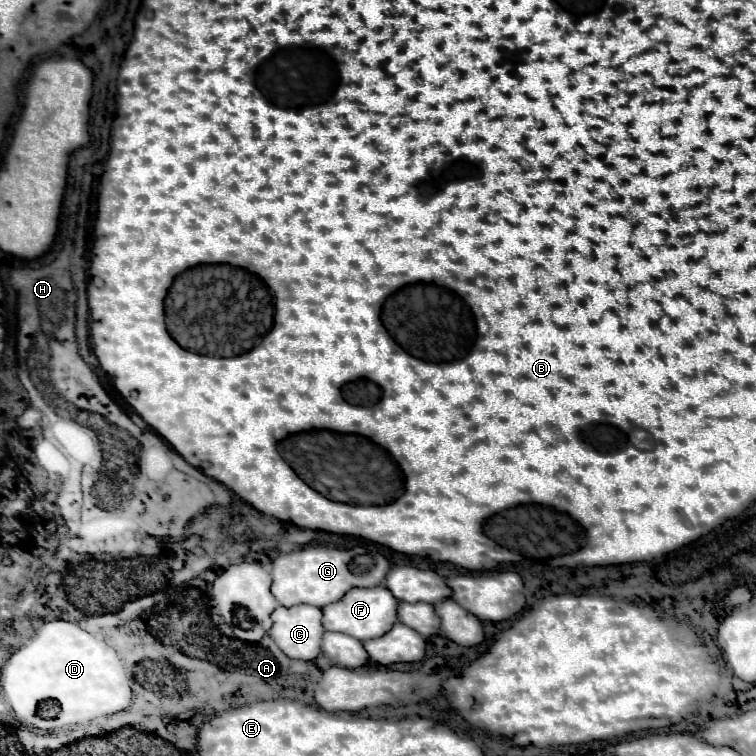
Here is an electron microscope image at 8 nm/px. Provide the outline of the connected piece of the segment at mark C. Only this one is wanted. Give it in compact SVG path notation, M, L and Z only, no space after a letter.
M294 605L294 607L276 607L270 615L272 627L270 637L290 659L312 661L320 653L322 641L322 611L312 605Z

